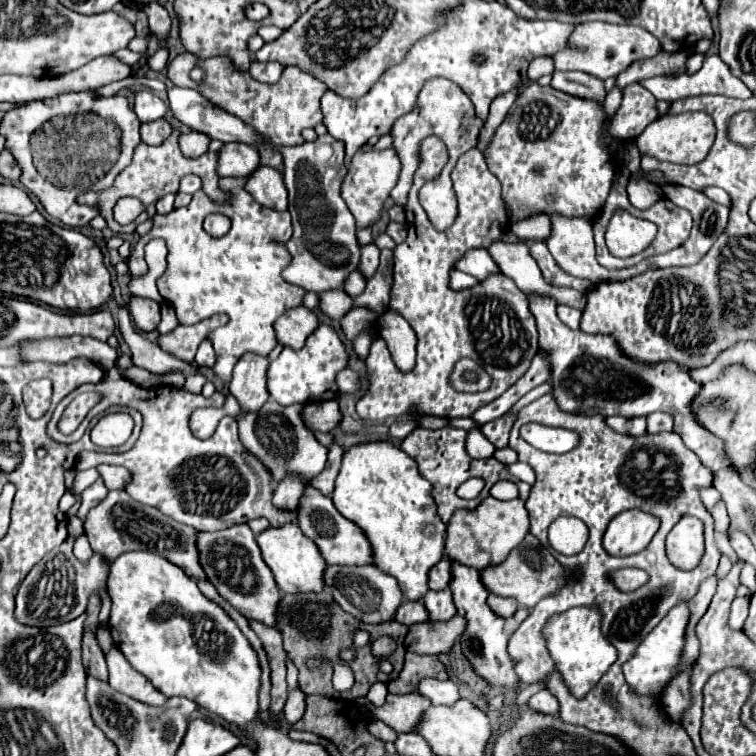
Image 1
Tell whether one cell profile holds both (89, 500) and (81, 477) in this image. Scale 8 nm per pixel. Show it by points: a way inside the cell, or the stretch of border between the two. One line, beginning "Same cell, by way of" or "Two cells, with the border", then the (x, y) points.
Two cells, with the border (80, 496), (86, 488), (92, 486), (101, 477)

